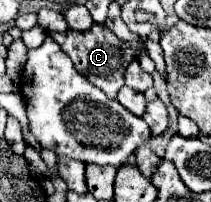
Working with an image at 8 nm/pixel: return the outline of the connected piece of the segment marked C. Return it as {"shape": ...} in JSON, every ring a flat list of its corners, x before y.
{"shape":[[98,23,86,33,68,31,68,33,52,33,52,37,60,41,62,51,70,55,80,75,84,75,92,85,100,87,110,99,116,99,116,93,124,85,124,71,136,55,132,47,128,47,126,43,120,43,120,39,116,39,116,35,112,35,112,31,108,31,106,25,98,25]]}

